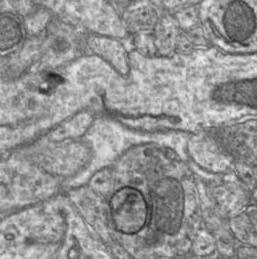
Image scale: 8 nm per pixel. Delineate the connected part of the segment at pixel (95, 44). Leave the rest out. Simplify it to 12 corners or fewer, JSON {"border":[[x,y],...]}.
{"border":[[86,33],[83,47],[129,72],[132,35],[122,40]]}

